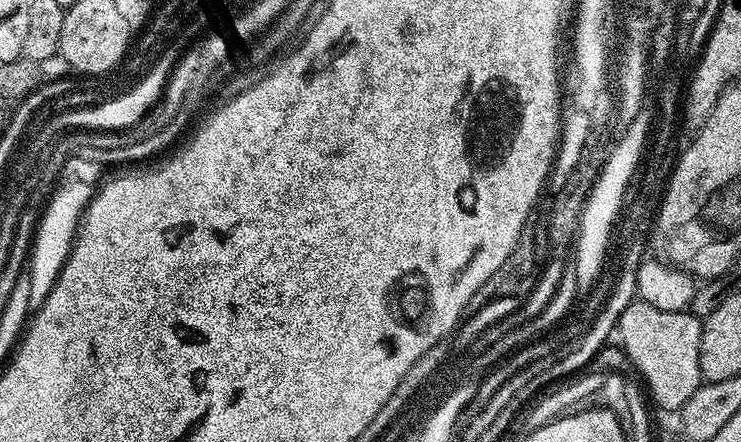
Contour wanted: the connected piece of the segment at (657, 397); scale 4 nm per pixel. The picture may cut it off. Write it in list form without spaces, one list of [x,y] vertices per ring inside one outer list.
[[[636,298],[626,306],[626,310],[622,310],[618,336],[619,332],[618,344],[628,356],[631,367],[635,371],[640,371],[639,379],[646,385],[651,403],[656,403],[660,408],[673,408],[673,410],[683,408],[690,394],[694,394],[694,390],[698,390],[702,383],[701,317],[692,315],[688,310],[682,312],[658,310],[658,306],[650,306],[646,301]]]

